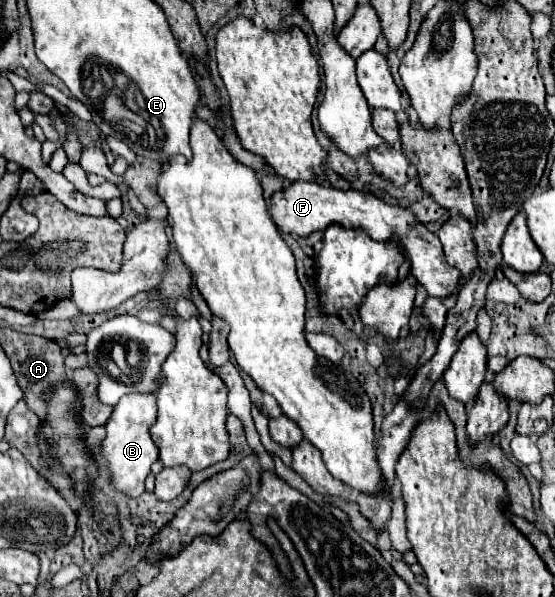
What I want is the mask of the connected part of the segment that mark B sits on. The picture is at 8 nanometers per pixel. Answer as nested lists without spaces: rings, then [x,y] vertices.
[[[151,393],[147,395],[125,395],[117,407],[113,409],[105,429],[107,435],[101,443],[103,447],[103,457],[107,461],[107,469],[111,473],[111,487],[127,497],[139,497],[145,491],[145,477],[151,473],[151,463],[159,459],[159,449],[155,447],[149,427],[155,423],[155,397]]]

